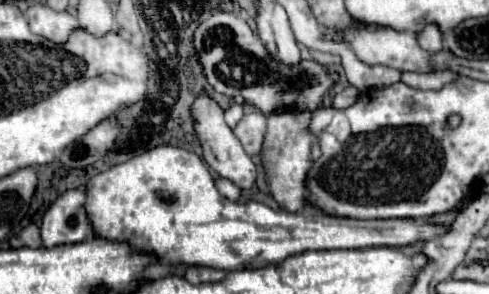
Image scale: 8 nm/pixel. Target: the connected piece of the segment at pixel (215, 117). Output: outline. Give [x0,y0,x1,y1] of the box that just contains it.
[190,91,256,189]

